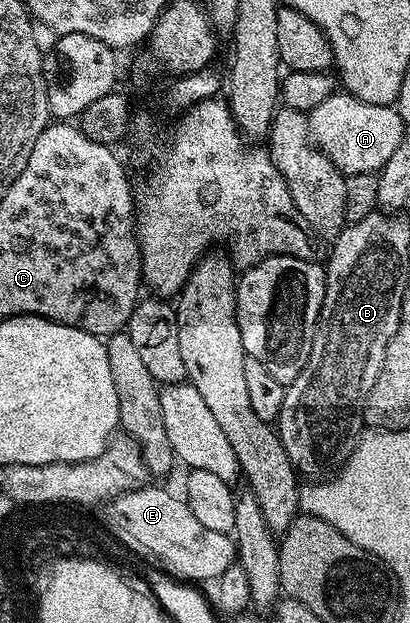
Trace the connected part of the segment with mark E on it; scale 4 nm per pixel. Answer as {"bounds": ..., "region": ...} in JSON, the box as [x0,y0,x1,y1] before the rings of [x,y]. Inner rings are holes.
{"bounds":[104,488,236,582],"region":[[[150,488],[133,489],[105,502],[104,525],[111,536],[142,559],[151,553],[166,573],[181,582],[213,582],[224,575],[224,571],[236,561],[236,542],[233,536],[203,527],[179,494],[177,497],[166,489]]]}

